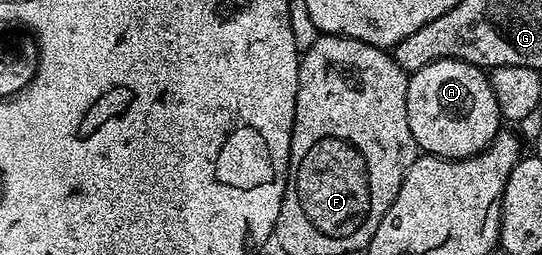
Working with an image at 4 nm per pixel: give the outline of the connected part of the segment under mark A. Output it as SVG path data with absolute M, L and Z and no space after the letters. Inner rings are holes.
M439 59L409 74L406 121L410 121L410 133L414 133L417 148L423 154L436 155L440 159L469 159L472 155L486 150L502 129L500 106L485 68L457 59Z

